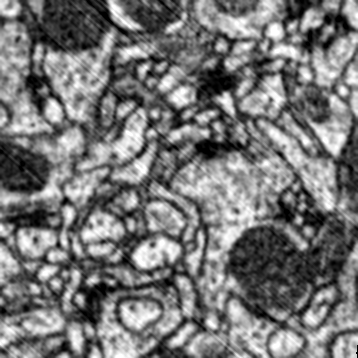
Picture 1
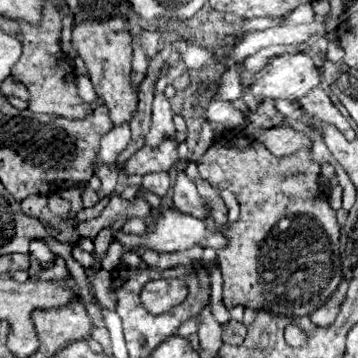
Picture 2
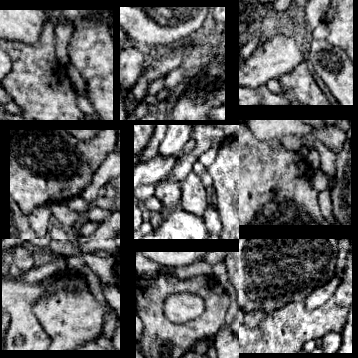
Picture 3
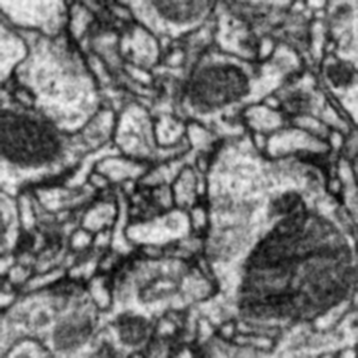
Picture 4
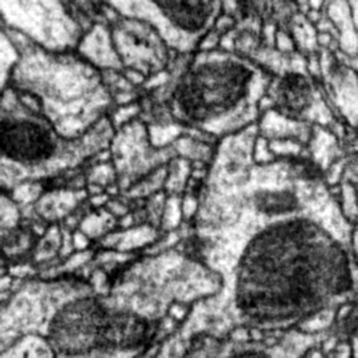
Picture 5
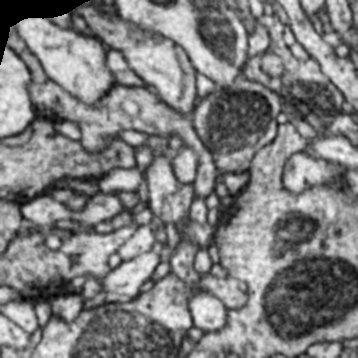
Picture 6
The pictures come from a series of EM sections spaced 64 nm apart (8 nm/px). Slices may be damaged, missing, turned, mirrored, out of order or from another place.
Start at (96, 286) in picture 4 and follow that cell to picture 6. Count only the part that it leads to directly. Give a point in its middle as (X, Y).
(127, 278)

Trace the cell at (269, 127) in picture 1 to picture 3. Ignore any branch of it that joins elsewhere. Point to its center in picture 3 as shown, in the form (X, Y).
(332, 136)

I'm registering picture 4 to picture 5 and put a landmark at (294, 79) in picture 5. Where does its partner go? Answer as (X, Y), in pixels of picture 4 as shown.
(296, 78)

